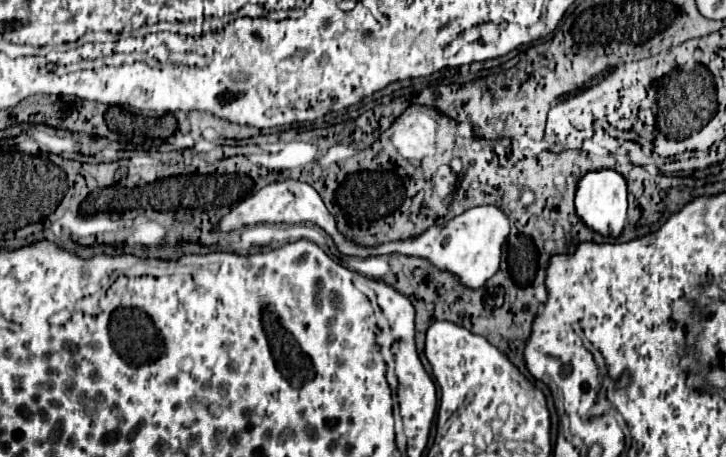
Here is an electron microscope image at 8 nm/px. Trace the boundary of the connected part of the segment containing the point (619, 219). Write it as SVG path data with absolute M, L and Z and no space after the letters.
M600 169L600 171L588 171L580 181L576 189L576 211L582 217L582 221L602 233L618 237L626 225L626 209L628 209L628 185L626 179L614 171L614 169Z

